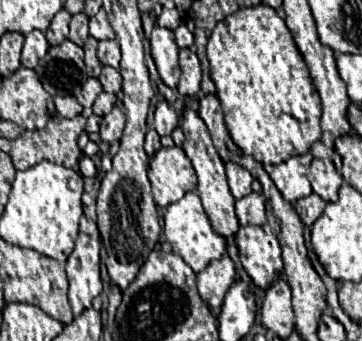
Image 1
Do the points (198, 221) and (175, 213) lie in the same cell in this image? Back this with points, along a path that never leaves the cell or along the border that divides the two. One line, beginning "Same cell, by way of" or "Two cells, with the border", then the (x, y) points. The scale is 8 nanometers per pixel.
Same cell, by way of (188, 219)

